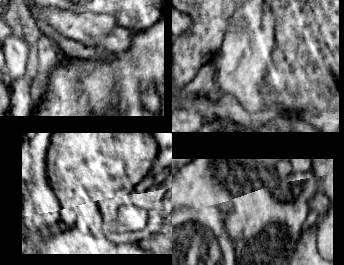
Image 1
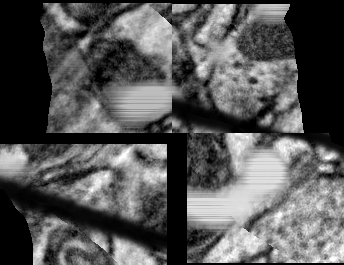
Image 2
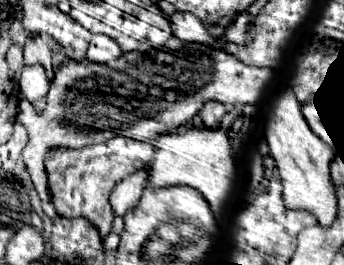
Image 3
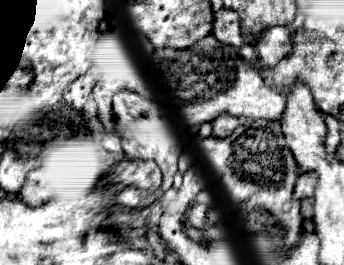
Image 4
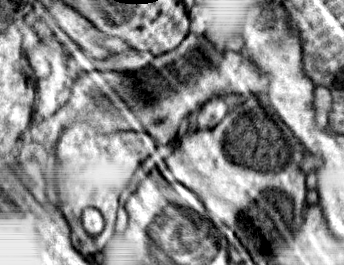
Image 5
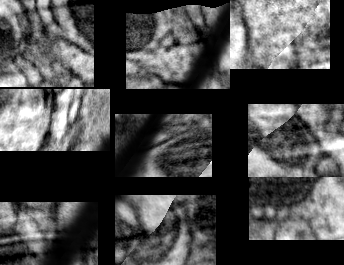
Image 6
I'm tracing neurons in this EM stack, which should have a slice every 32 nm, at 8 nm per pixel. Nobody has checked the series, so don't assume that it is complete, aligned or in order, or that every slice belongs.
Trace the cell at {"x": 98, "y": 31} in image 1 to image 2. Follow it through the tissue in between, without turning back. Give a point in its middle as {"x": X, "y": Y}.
{"x": 218, "y": 22}

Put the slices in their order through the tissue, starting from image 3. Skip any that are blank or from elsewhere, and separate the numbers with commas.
3, 4, 2, 5, 6, 1

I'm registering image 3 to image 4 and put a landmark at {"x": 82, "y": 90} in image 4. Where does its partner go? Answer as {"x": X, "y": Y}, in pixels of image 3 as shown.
{"x": 8, "y": 155}

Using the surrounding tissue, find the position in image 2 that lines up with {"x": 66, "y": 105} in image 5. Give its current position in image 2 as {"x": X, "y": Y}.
{"x": 145, "y": 164}

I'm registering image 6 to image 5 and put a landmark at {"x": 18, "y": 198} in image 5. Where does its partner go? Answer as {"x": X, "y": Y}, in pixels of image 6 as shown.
{"x": 17, "y": 255}

